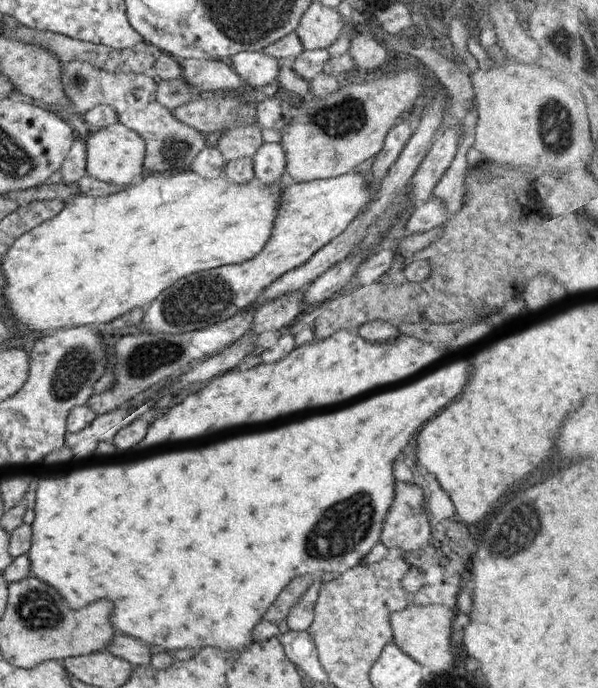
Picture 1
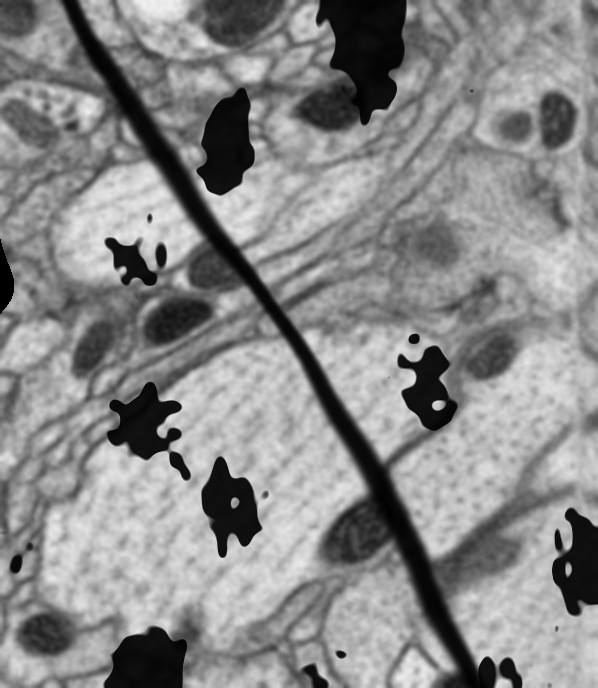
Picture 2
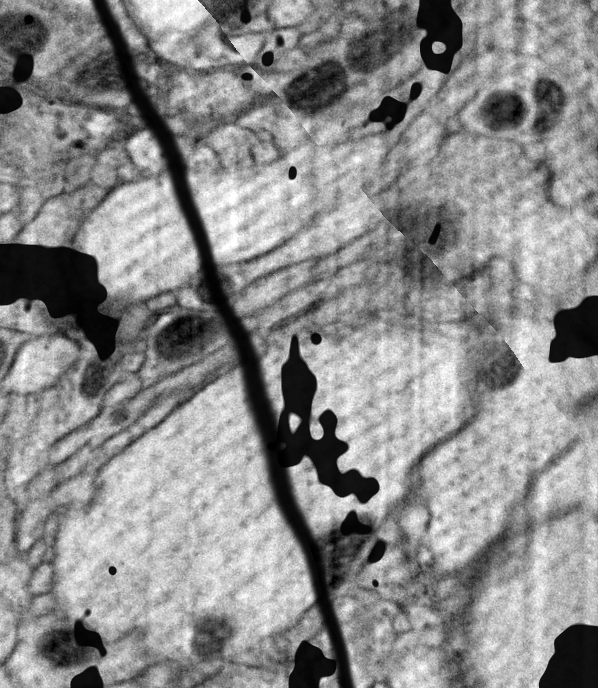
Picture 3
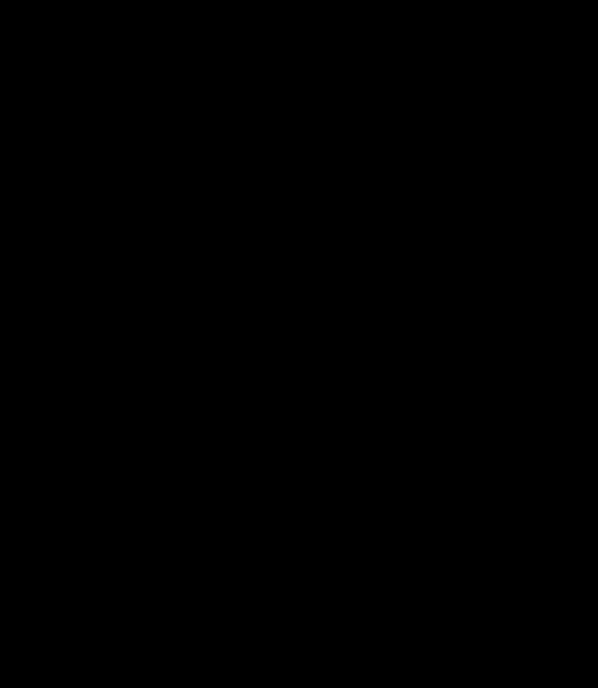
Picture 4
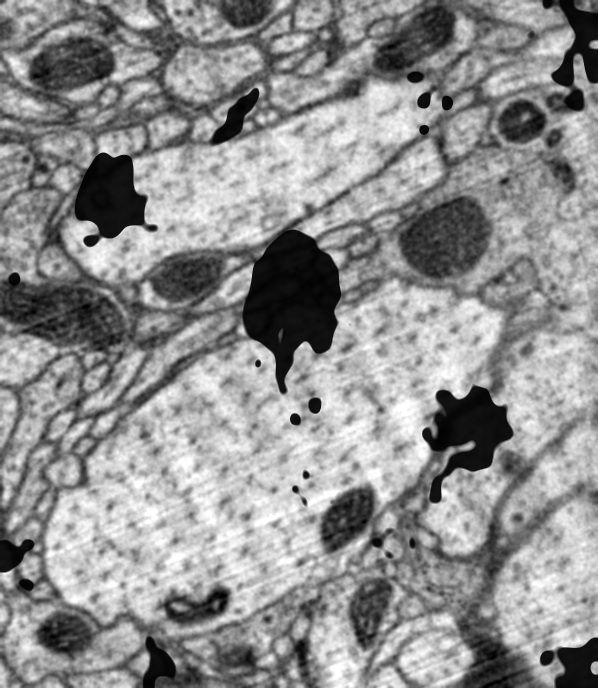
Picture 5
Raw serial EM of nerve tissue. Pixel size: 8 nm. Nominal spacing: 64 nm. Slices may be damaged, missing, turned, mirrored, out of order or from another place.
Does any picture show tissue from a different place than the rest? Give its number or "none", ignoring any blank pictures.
none

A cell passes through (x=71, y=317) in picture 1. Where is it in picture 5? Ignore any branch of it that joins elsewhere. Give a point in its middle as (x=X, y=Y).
(x=231, y=196)

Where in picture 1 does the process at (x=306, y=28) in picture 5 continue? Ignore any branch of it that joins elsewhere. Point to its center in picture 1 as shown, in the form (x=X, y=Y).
(x=321, y=26)

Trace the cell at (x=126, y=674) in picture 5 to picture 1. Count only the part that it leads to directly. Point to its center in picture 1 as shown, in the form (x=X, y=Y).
(x=103, y=670)

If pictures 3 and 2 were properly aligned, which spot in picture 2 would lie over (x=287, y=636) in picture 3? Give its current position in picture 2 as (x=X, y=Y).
(x=265, y=624)

